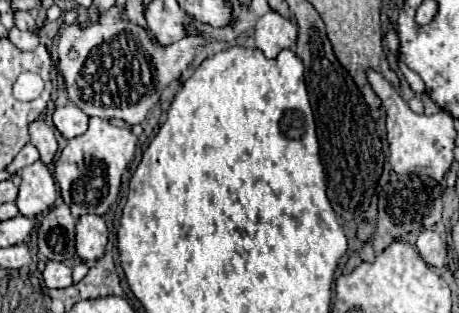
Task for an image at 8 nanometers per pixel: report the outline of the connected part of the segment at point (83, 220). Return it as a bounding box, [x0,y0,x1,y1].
[75,214,107,260]

